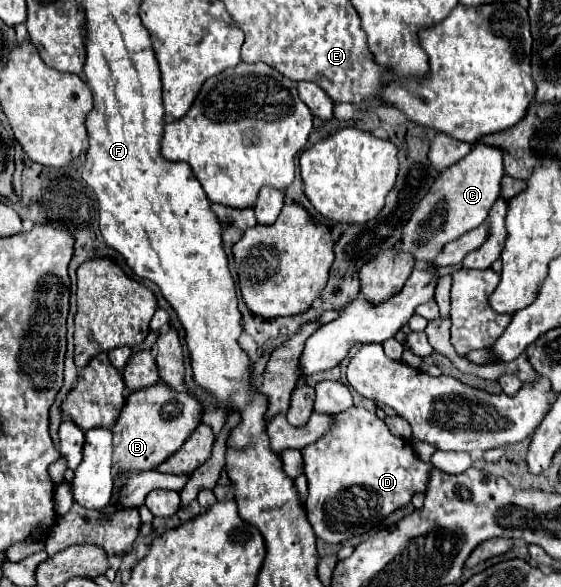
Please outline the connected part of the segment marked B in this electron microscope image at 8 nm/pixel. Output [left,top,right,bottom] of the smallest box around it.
[113,383,201,477]

